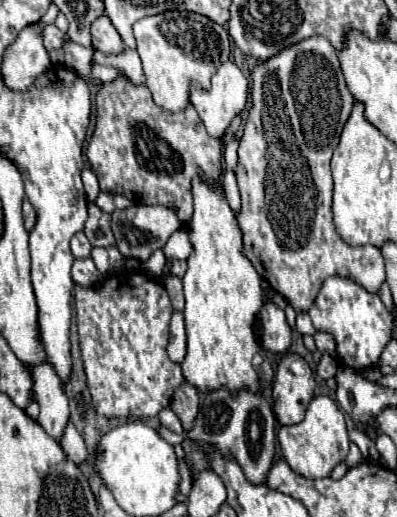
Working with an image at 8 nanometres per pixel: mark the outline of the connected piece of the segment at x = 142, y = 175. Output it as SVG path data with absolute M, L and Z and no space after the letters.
M117 79L111 83L103 83L95 97L97 107L97 123L93 137L87 145L87 159L91 163L91 171L99 179L101 191L109 195L123 195L133 203L141 205L165 205L177 211L177 217L183 225L191 221L193 215L193 197L191 197L191 181L201 177L209 183L219 183L221 179L221 159L223 153L219 151L219 139L211 137L203 121L199 119L193 105L189 105L181 113L169 113L155 105L149 89L145 85L133 85L129 79Z

